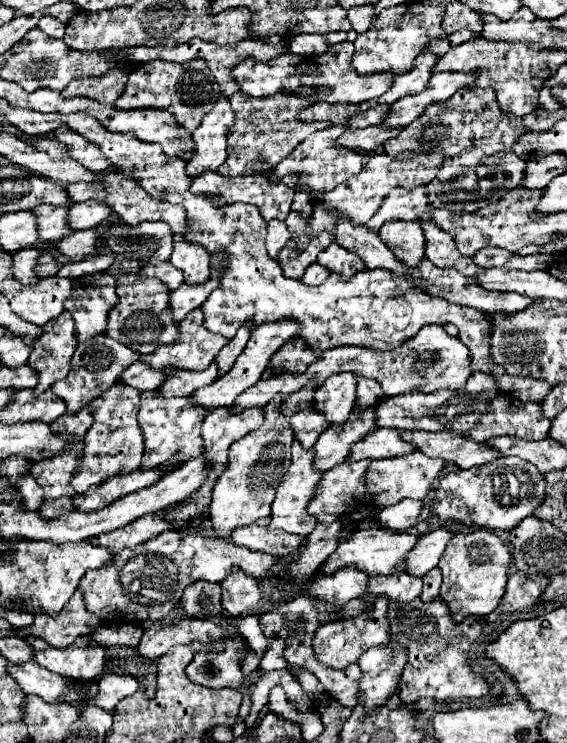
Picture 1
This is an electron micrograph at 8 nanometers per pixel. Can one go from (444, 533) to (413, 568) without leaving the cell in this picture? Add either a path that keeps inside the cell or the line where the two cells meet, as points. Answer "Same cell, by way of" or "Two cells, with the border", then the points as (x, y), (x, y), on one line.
Same cell, by way of (434, 549)

